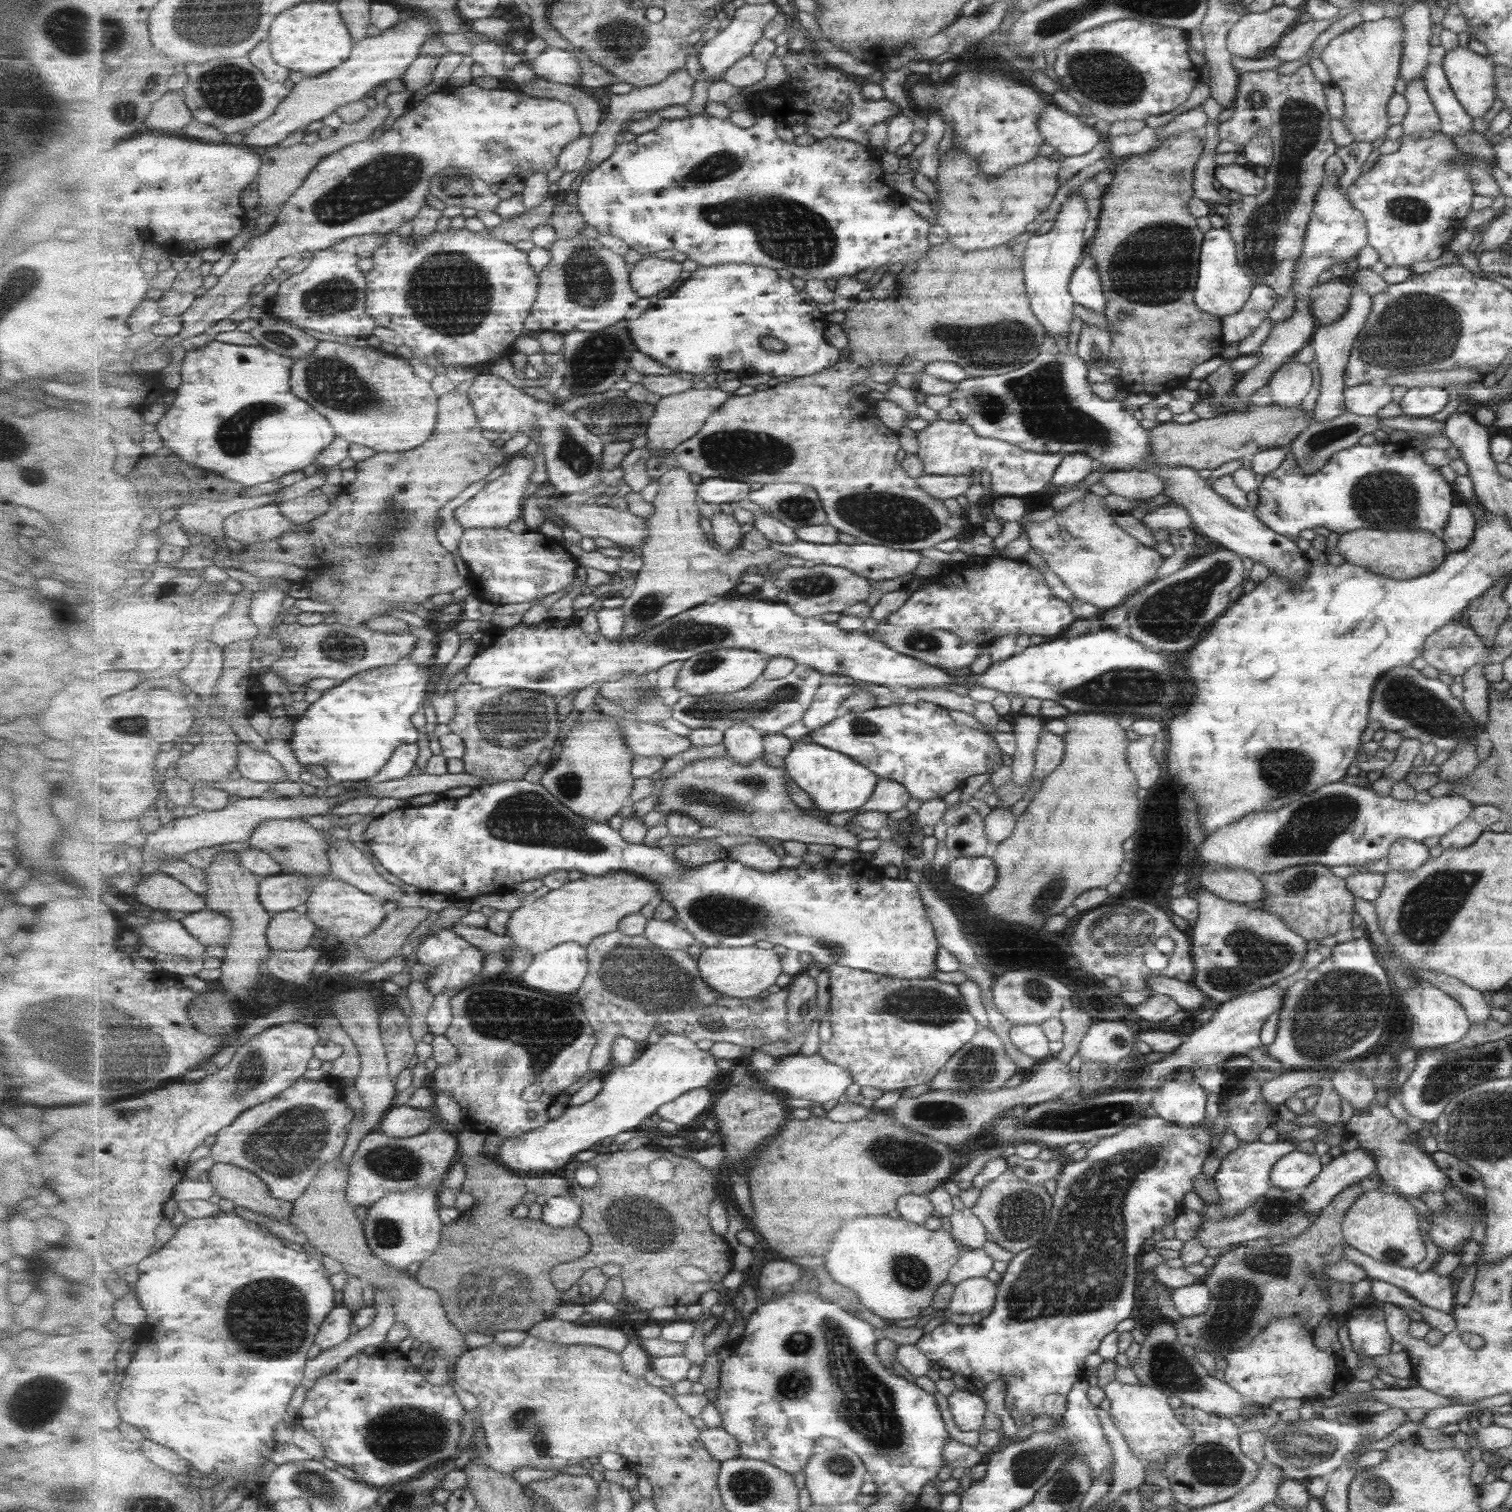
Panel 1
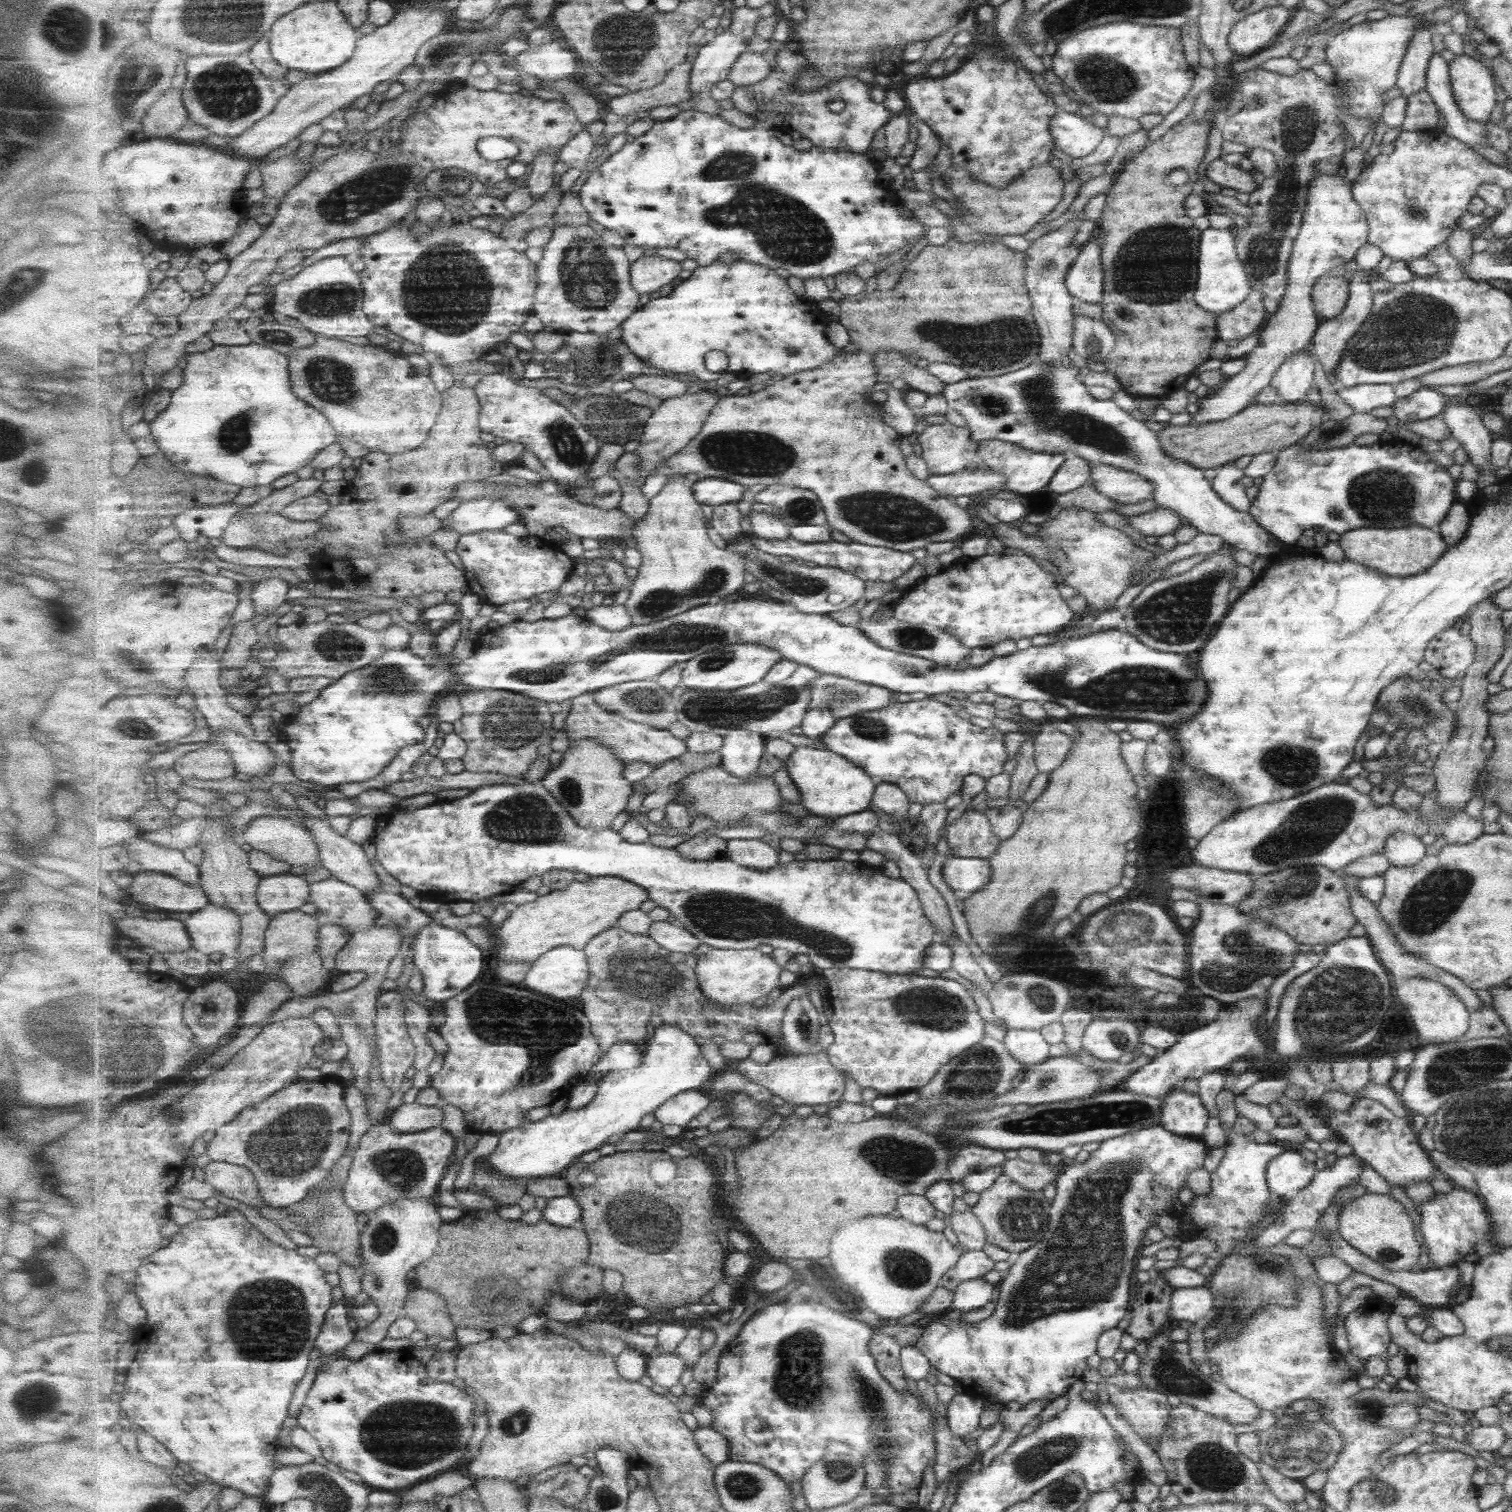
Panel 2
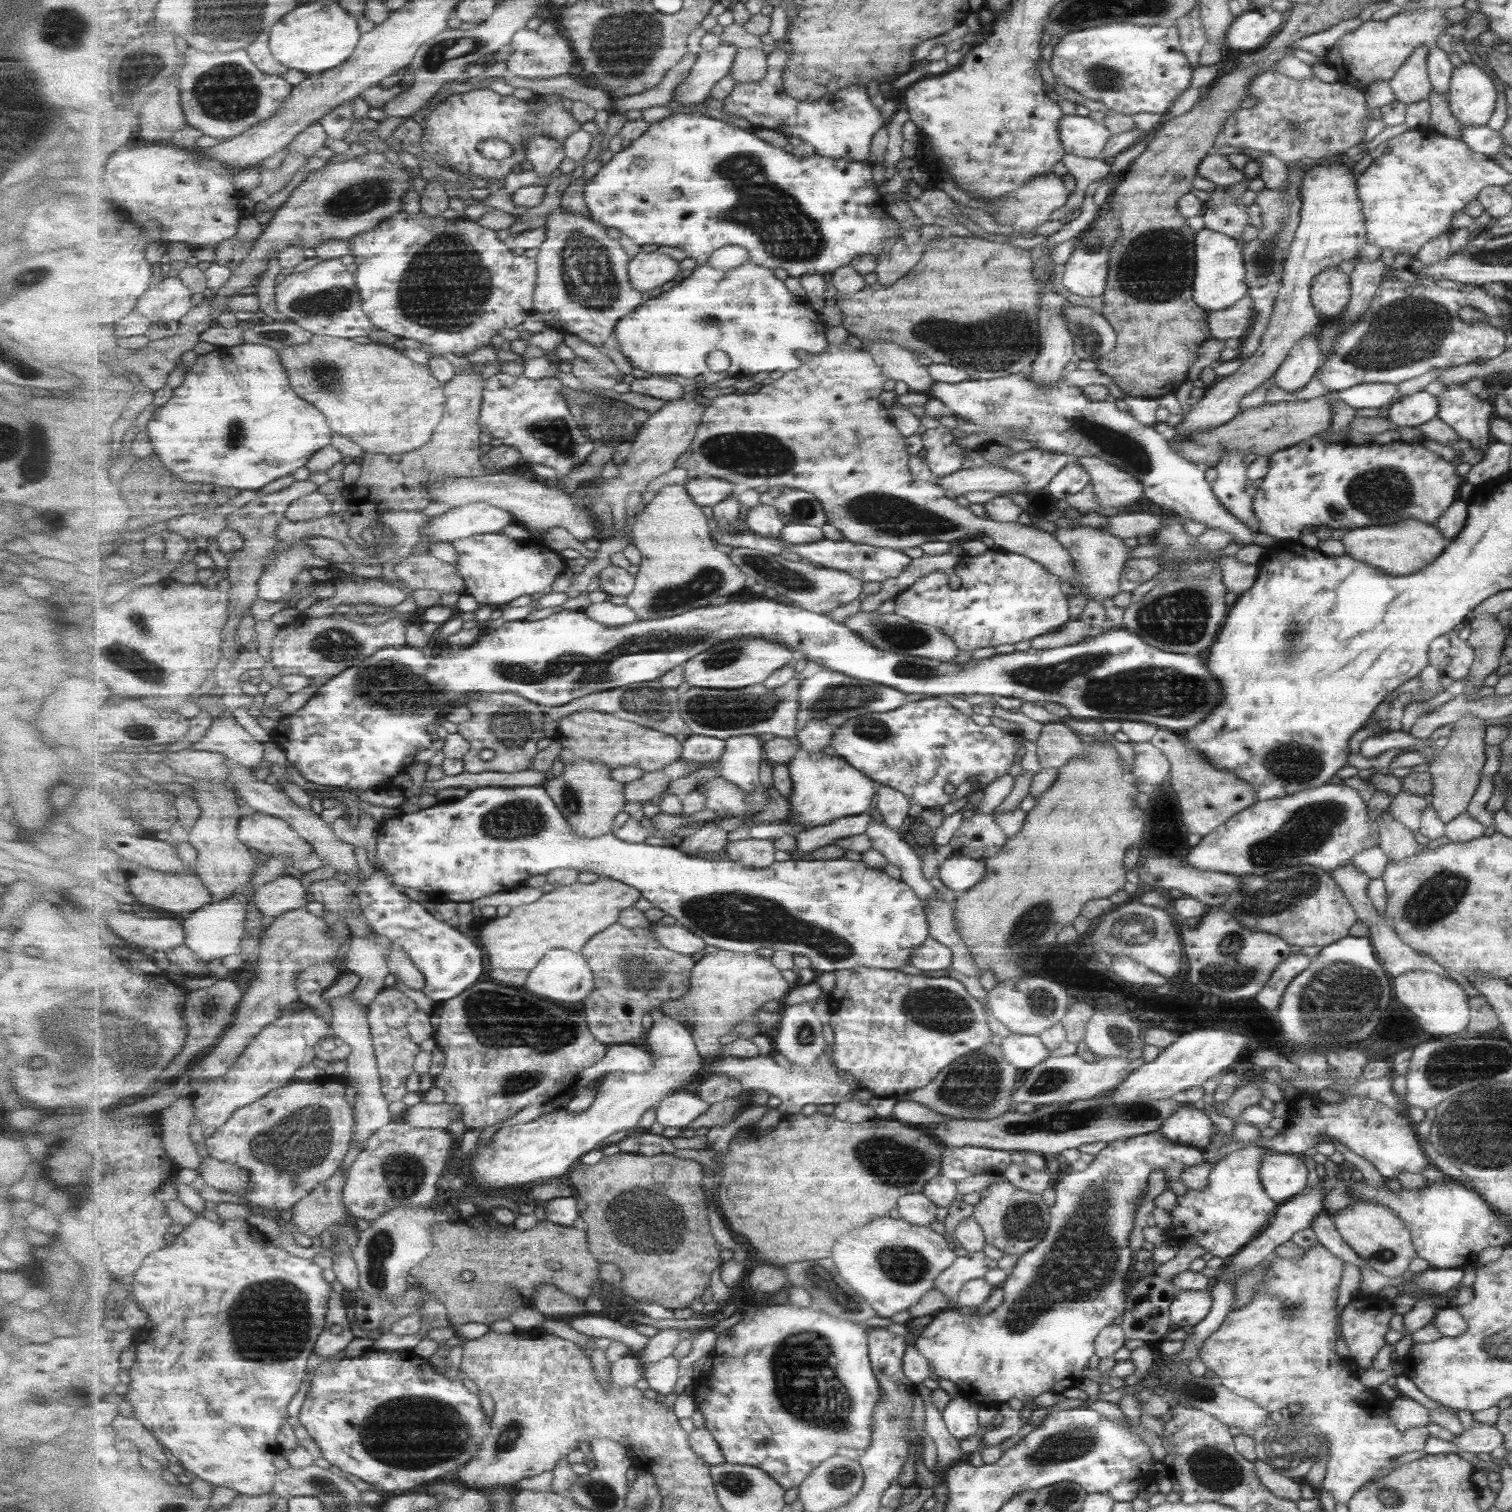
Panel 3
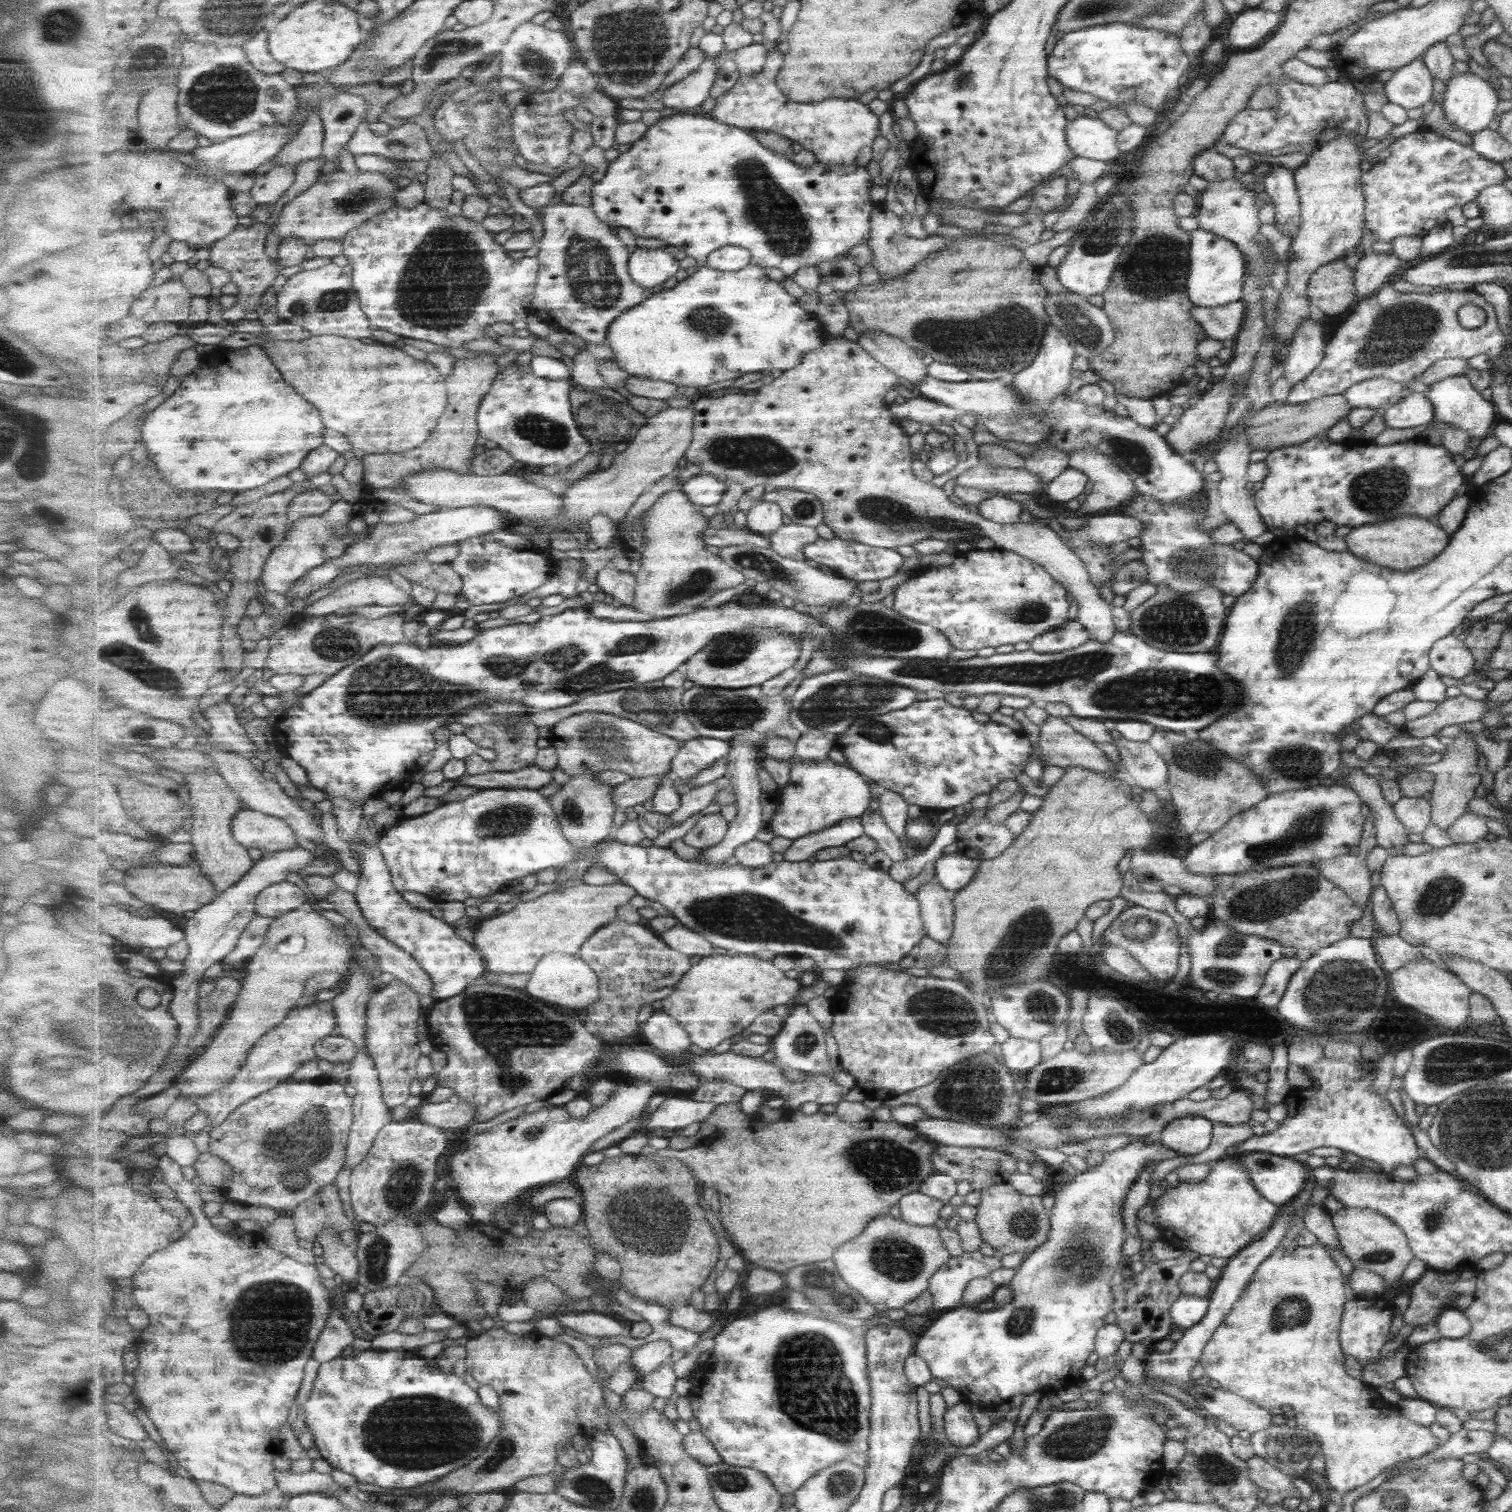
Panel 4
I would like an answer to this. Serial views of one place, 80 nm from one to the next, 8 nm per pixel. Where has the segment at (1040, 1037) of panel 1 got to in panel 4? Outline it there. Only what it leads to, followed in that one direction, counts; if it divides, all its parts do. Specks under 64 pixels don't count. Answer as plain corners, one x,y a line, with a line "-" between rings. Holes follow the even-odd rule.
1008,1037
1000,1044
999,1052
1003,1064
1009,1070
1028,1071
1040,1063
1041,1049
1038,1041

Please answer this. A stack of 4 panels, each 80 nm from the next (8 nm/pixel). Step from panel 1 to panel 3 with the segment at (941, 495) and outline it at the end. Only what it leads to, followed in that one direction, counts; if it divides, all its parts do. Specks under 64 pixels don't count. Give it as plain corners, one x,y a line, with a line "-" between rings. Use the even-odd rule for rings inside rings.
969,464
961,471
940,477
935,482
947,492
955,493
956,496
963,496
969,492
999,492
999,494
1004,494
1017,493
1022,490
1022,478
1017,473
989,464
981,467

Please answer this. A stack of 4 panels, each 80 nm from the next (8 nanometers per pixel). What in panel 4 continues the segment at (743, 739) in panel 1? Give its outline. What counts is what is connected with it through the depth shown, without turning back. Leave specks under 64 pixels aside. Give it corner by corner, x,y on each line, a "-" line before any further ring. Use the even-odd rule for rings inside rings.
731,742
731,752
728,754
728,767
726,770
726,777
730,780
731,786
733,786
736,792
736,805
738,806
738,814
735,820
730,822
728,834
717,845
707,849
701,849
701,855
695,859
698,863
706,865
723,864
725,860
729,860
731,856
734,856
736,848
739,848
742,844
751,842
759,830
767,826
767,823
763,821
763,806
761,806
761,796
763,796
763,790
761,790
761,782
759,782
759,770
761,770
762,760
761,752
755,749
753,743
739,743

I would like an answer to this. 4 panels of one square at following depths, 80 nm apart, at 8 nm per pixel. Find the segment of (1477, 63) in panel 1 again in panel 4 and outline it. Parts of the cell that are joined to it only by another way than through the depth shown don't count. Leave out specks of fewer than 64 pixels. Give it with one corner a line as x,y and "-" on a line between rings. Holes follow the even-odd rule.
1457,73
1444,83
1441,106
1444,116
1449,122
1454,124
1454,128
1462,130
1465,134
1471,136
1474,132
1487,127
1489,122
1495,117
1495,108
1497,108
1497,95
1493,87
1483,78
1473,73

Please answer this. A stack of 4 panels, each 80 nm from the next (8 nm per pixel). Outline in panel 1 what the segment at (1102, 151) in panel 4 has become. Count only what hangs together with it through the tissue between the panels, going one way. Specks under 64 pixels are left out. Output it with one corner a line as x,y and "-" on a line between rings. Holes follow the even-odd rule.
1054,103
1040,110
1036,127
1044,143
1051,146
1060,158
1089,152
1100,137
1099,131
1083,122
1080,116
1068,114

